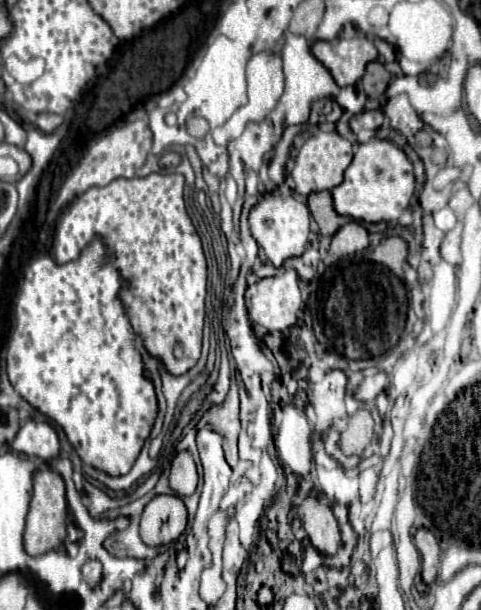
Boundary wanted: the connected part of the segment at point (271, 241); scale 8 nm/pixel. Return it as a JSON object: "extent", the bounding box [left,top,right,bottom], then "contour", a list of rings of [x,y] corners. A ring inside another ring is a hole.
{"extent":[249,186,311,268],"contour":[[[279,186],[279,188],[281,189],[281,193],[277,193],[274,189],[272,192],[263,194],[263,198],[249,212],[251,234],[257,240],[257,244],[263,248],[263,252],[267,254],[267,258],[273,262],[275,268],[281,268],[281,264],[287,258],[303,254],[307,238],[309,238],[309,222],[311,222],[307,206],[303,202],[295,200],[293,192],[290,189],[284,192],[284,186]]]}

